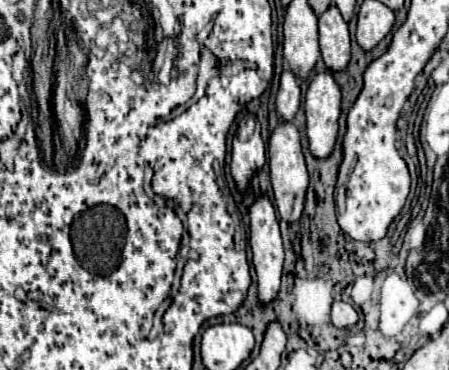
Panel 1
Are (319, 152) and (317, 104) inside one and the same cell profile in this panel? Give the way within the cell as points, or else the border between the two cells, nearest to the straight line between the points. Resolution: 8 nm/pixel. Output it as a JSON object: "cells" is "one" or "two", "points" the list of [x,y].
{"cells":"one","points":[[320,128]]}

